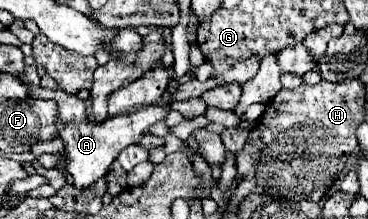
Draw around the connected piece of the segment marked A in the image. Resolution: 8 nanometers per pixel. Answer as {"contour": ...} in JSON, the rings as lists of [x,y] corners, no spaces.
{"contour":[[[29,88],[29,96],[31,98],[43,98],[43,100],[55,100],[57,108],[59,108],[59,130],[61,130],[61,138],[65,142],[65,156],[67,156],[67,172],[73,176],[75,186],[85,190],[89,188],[93,182],[97,182],[99,178],[103,178],[111,166],[111,162],[119,156],[119,152],[123,148],[127,148],[129,144],[135,144],[141,140],[141,136],[145,132],[149,132],[149,126],[153,126],[155,122],[163,120],[167,116],[167,108],[161,106],[145,106],[133,114],[125,114],[125,116],[115,116],[115,118],[107,118],[101,124],[93,124],[87,120],[87,108],[85,102],[79,96],[71,96],[63,90],[47,90],[47,88],[37,88],[31,90]]]}

